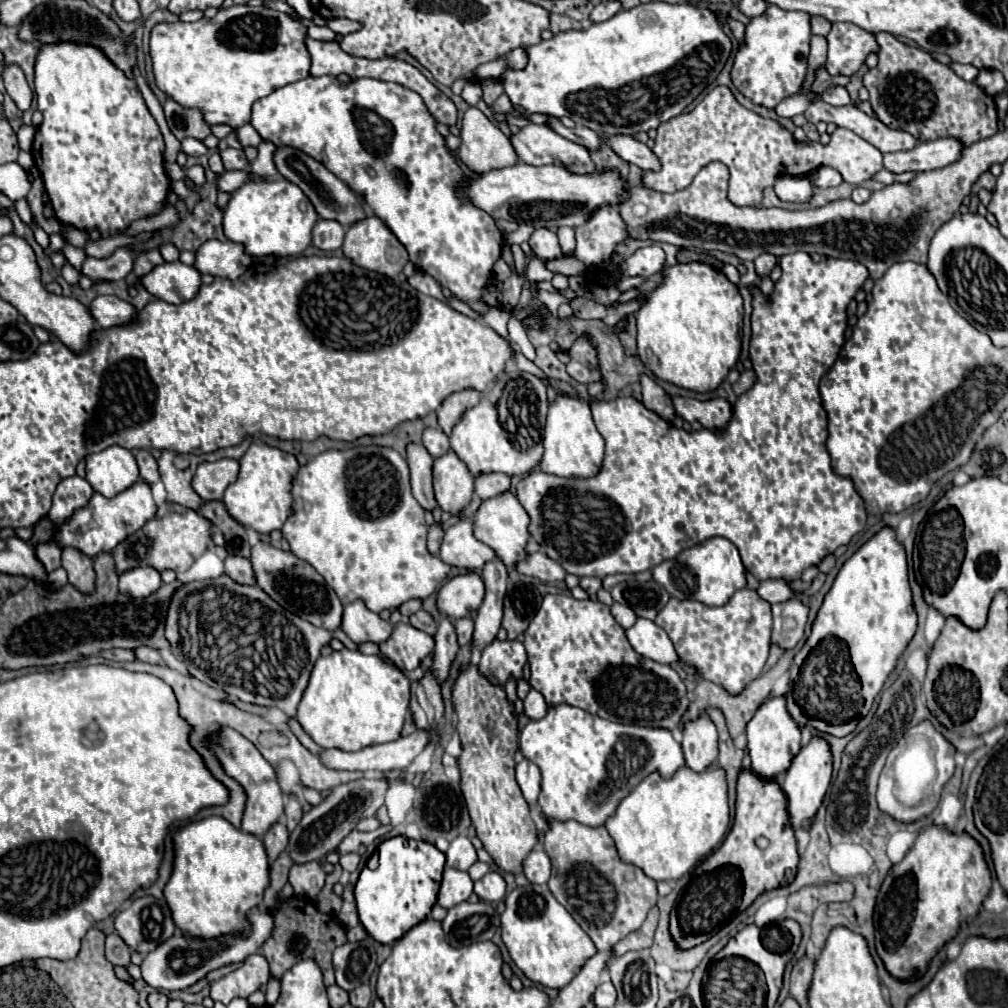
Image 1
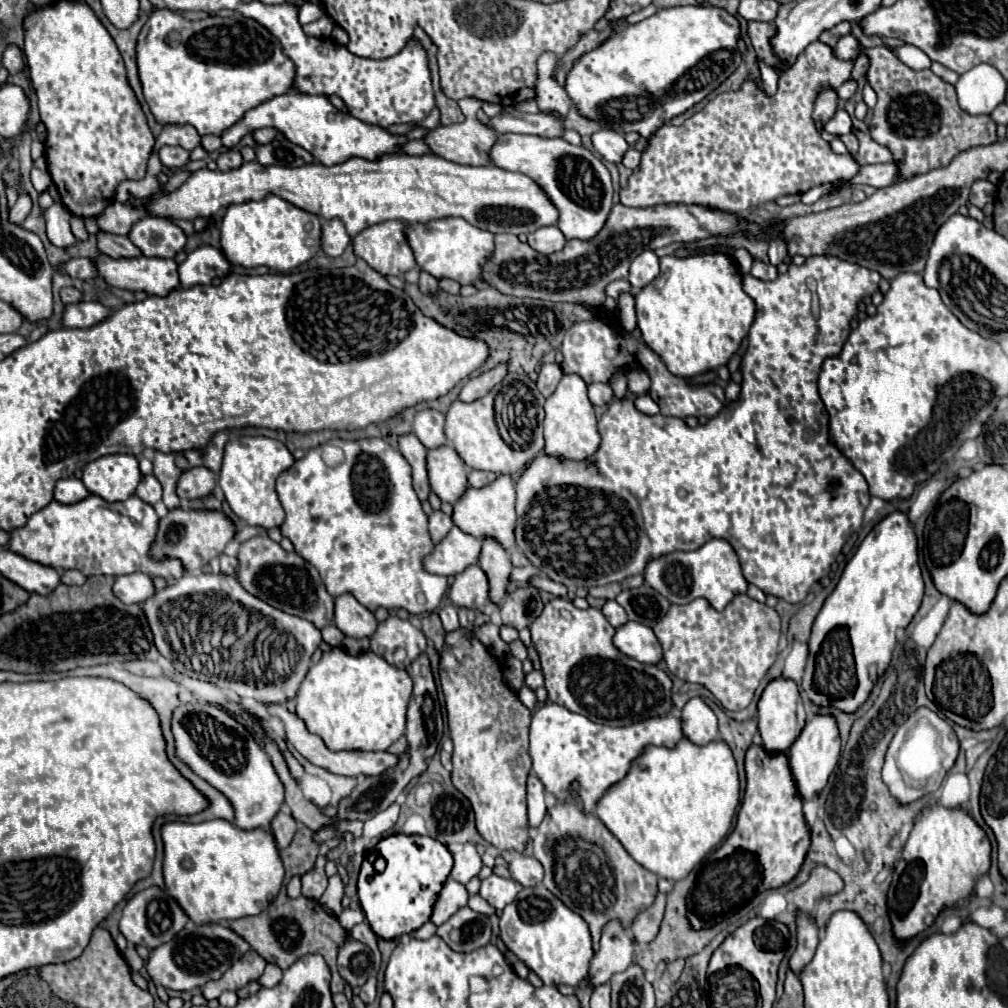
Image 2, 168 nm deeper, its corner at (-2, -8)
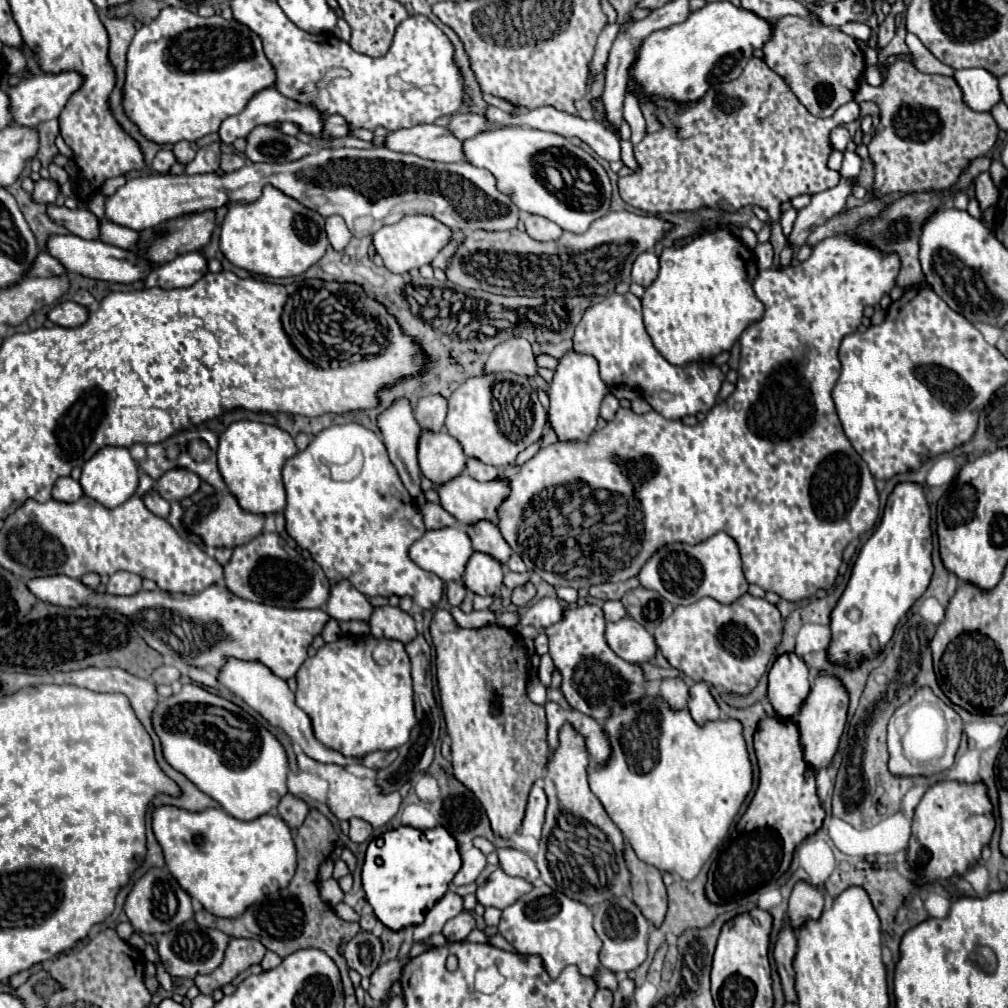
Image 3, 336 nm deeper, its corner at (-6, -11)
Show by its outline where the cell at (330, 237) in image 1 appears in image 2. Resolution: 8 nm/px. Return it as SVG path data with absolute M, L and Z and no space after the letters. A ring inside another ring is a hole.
M340 219L322 221L322 249L328 257L338 257L350 243L350 235Z

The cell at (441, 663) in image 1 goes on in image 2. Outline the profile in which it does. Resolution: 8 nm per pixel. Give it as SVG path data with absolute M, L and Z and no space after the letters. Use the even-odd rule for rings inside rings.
M452 603L444 605L444 607L438 611L438 615L440 615L446 631L454 631L454 629L460 627L460 623L458 623L458 607L456 607L456 605L452 605Z

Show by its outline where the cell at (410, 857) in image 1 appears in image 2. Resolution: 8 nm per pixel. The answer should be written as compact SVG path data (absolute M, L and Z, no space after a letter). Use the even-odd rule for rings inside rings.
M404 833L380 839L376 849L388 863L386 871L376 873L372 865L362 865L358 876L358 898L372 931L382 939L394 939L402 933L412 933L430 919L438 891L452 869L452 855L438 839Z

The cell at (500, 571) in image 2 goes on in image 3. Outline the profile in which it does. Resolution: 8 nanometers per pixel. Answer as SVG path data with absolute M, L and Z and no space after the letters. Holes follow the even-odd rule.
M482 520L482 522L474 524L474 526L466 526L466 532L468 532L470 540L472 540L474 550L492 556L492 558L498 560L502 566L508 564L512 550L508 548L506 540L500 536L498 526L494 526L492 522Z

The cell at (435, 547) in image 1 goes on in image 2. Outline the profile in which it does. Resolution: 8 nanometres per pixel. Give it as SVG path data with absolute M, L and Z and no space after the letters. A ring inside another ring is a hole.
M432 511L428 529L430 529L432 541L434 541L434 543L440 541L440 539L448 533L448 529L452 529L452 519L450 519L450 515L446 515L444 511Z

